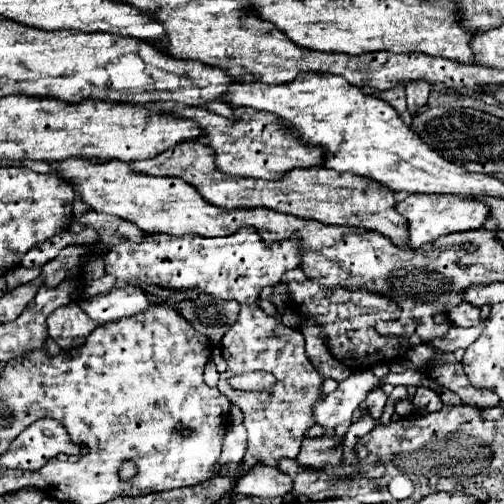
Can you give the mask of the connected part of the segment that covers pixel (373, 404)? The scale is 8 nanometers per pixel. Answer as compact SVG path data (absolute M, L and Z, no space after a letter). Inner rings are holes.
M375 387L375 389L367 395L365 403L367 403L369 415L371 415L373 419L379 419L381 411L383 411L383 407L385 407L385 403L387 403L387 395L383 393L383 389L381 389L381 387Z

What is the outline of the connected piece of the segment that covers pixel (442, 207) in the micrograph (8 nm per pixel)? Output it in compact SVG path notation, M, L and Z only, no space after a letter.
M409 195L401 203L397 203L397 211L409 223L409 247L417 249L423 243L433 243L437 237L455 233L455 231L469 231L481 229L483 221L487 219L489 207L481 201L471 197L443 197L443 195Z

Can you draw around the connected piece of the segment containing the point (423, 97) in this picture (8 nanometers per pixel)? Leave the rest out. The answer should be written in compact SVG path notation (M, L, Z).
M409 81L405 89L407 89L407 107L411 113L417 113L417 109L421 109L427 103L431 85L427 85L427 81Z

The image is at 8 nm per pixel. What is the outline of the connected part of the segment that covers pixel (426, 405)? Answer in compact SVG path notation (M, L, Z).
M417 387L411 403L423 411L437 411L441 407L439 393L435 393L433 389L425 389L425 387Z

